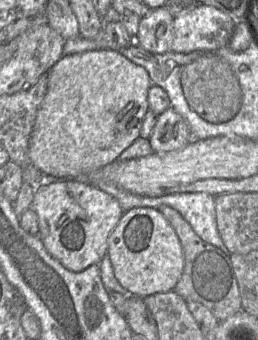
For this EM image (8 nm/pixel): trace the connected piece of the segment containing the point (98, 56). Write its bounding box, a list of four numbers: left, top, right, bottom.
[29,49,153,179]

